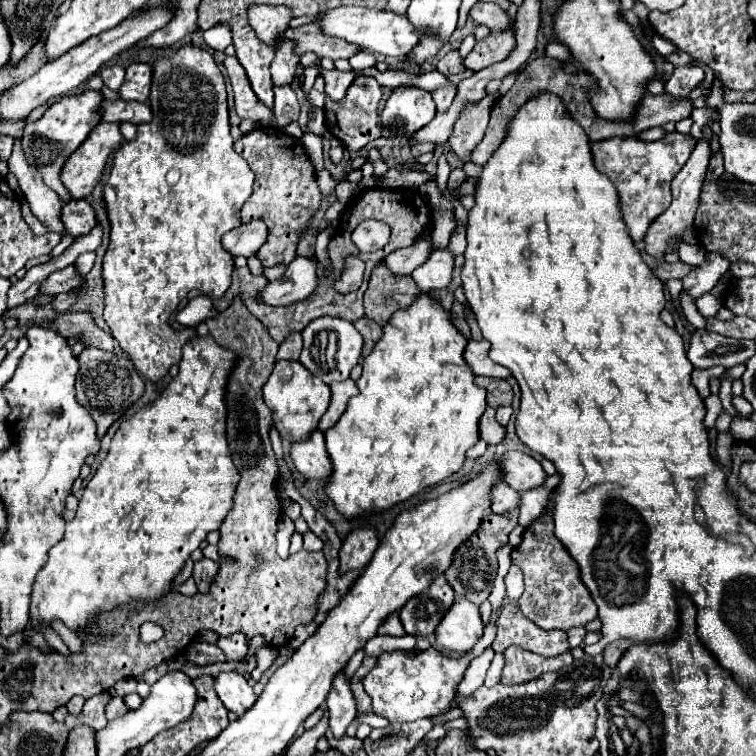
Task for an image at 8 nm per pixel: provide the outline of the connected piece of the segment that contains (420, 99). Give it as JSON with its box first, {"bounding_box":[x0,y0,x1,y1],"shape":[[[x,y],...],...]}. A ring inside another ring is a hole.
{"bounding_box":[380,88,436,138],"shape":[[[420,88],[396,90],[380,116],[380,122],[394,136],[404,138],[426,126],[436,116],[436,104],[430,92]]]}

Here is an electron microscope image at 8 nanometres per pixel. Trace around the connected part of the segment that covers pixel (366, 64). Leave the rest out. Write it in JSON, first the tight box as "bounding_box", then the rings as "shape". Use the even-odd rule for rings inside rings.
{"bounding_box":[352,50,376,72],"shape":[[[362,50],[362,52],[358,52],[358,54],[354,54],[352,56],[352,70],[356,70],[356,72],[360,72],[360,70],[364,70],[364,68],[370,68],[370,66],[376,66],[376,56],[374,54],[370,54],[370,52],[366,52],[366,50]]]}

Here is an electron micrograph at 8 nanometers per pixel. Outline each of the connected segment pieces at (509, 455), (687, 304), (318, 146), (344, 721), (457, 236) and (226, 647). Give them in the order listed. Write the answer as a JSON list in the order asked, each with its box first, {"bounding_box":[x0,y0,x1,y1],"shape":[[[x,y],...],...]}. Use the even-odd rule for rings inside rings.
[{"bounding_box":[500,450,546,492],"shape":[[[520,450],[504,452],[500,458],[500,466],[502,466],[500,468],[502,480],[518,492],[538,488],[546,480],[546,474],[544,474],[540,462]]]},{"bounding_box":[680,292,706,329],"shape":[[[686,292],[680,294],[682,311],[686,319],[696,328],[705,329],[706,319],[698,312],[693,298]]]},{"bounding_box":[302,134,322,172],"shape":[[[304,134],[302,136],[302,144],[306,148],[306,154],[310,156],[316,172],[322,170],[322,136],[316,136],[316,134]]]},{"bounding_box":[326,672,356,736],"shape":[[[338,672],[334,678],[326,706],[330,710],[330,728],[334,736],[342,736],[348,724],[356,718],[356,700],[344,672]]]},{"bounding_box":[450,226,466,254],"shape":[[[456,226],[456,232],[450,238],[450,250],[454,254],[464,254],[464,250],[466,250],[466,236],[464,236],[464,230],[460,226]]]},{"bounding_box":[216,632,248,660],"shape":[[[236,632],[236,634],[226,636],[226,638],[218,638],[216,644],[226,654],[228,660],[240,660],[248,652],[248,648],[246,648],[246,636],[242,636],[242,632]]]}]

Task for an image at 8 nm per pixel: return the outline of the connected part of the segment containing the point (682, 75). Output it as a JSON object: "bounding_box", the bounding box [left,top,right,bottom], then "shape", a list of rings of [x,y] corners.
{"bounding_box":[664,66,704,98],"shape":[[[678,66],[664,90],[674,98],[688,98],[690,92],[702,84],[702,80],[704,70],[700,66]]]}

